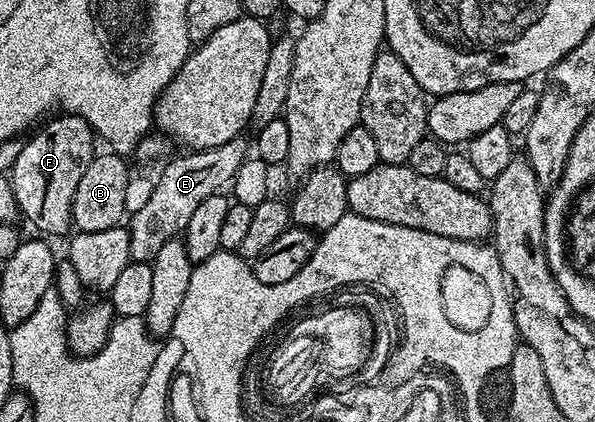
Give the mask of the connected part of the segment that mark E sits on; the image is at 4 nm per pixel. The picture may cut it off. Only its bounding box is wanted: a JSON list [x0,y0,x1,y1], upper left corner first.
[129,135,250,262]

